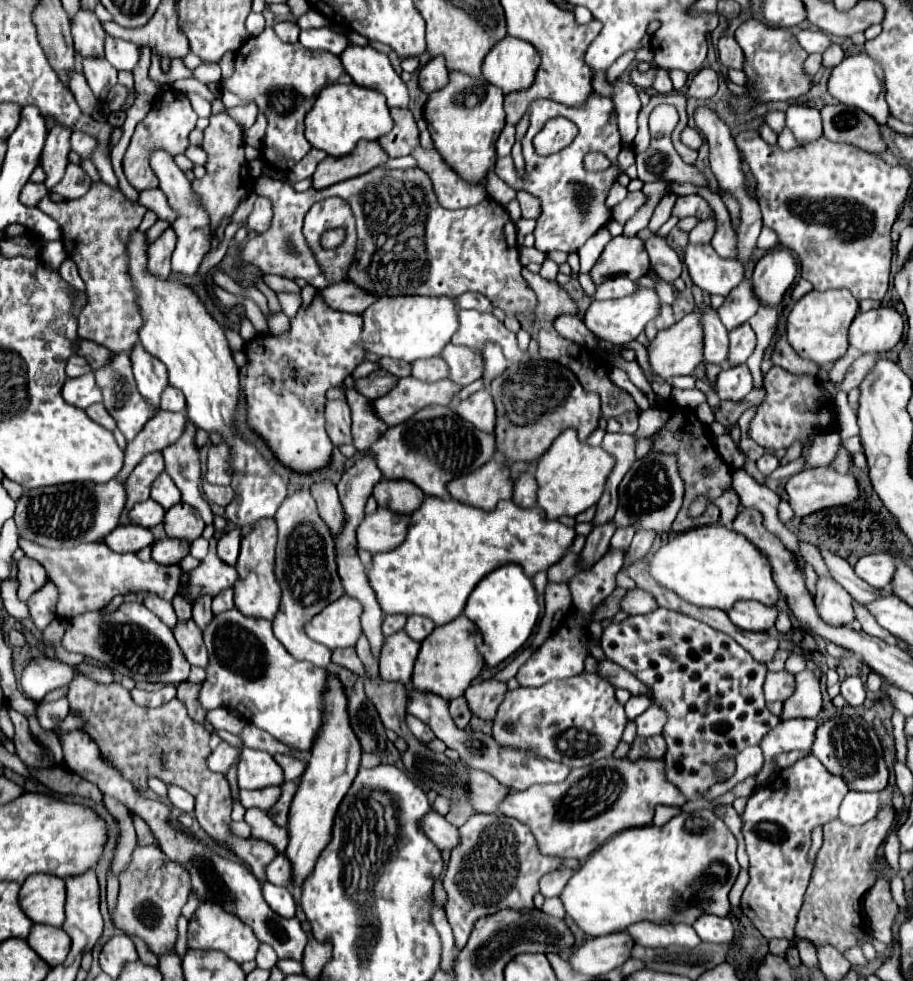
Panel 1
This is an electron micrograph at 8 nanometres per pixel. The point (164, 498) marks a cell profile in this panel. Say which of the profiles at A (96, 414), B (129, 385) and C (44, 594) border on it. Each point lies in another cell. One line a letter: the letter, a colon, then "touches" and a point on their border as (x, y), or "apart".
A: apart
B: apart
C: apart

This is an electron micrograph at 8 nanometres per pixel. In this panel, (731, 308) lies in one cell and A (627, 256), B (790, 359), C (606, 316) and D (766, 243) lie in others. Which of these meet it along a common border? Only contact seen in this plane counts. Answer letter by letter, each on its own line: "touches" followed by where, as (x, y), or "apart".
A: apart
B: apart
C: apart
D: apart

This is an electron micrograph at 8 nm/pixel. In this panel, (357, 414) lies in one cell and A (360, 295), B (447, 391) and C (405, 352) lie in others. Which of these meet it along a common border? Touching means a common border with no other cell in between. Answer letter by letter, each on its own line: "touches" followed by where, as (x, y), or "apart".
A: apart
B: touches (378, 415)
C: apart

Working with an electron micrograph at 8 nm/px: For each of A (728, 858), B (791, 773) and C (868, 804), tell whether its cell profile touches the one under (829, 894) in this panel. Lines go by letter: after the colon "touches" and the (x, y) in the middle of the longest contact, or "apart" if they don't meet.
A: apart
B: touches (802, 900)
C: touches (858, 825)

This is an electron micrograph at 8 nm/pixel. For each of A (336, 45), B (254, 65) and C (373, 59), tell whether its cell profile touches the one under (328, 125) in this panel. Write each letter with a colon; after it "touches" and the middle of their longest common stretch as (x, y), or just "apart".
A: apart
B: touches (313, 104)
C: touches (376, 90)

